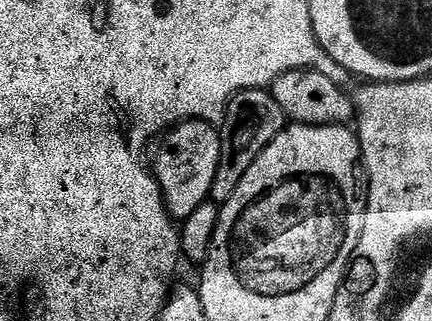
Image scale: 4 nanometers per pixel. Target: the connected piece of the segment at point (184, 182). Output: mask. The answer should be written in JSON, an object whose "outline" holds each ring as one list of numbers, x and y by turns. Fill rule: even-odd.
{"outline":[[186,120,178,123,166,135,167,147,160,152,156,162,154,159,155,179,159,181,167,210,176,220,189,217,201,203,210,199,223,147,223,139,219,137,218,129,211,125,207,120]]}

